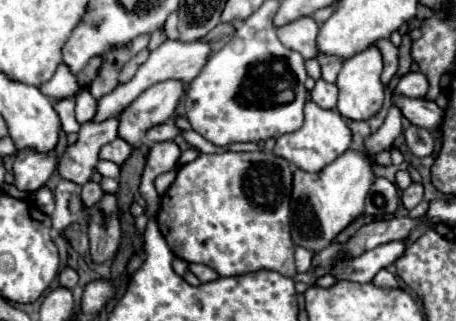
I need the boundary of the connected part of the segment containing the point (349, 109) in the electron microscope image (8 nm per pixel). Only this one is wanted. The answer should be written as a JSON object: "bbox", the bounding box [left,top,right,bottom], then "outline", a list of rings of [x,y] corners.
{"bbox":[337,46,385,120],"outline":[[[369,46],[363,52],[357,52],[355,56],[347,58],[341,66],[341,72],[337,76],[337,88],[339,88],[339,102],[337,102],[337,110],[343,118],[347,120],[369,120],[373,118],[383,104],[383,96],[385,96],[385,86],[381,84],[381,70],[383,70],[383,62],[381,62],[381,54],[377,48]]]}

